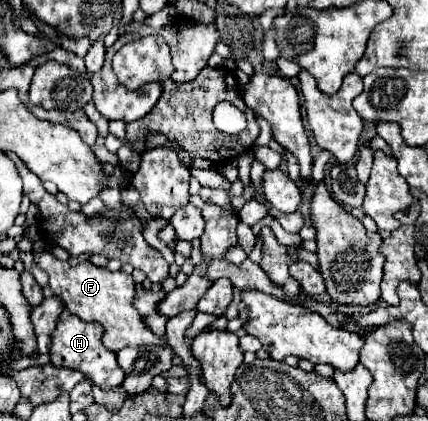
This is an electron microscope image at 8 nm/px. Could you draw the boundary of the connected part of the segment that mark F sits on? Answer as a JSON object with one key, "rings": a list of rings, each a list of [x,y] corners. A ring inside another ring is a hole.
{"rings":[[[51,251],[35,253],[35,263],[47,271],[49,287],[55,297],[61,297],[63,306],[83,321],[95,321],[103,325],[103,345],[117,353],[127,345],[165,345],[165,339],[155,337],[147,325],[143,325],[137,309],[133,309],[135,297],[135,281],[129,273],[109,271],[107,267],[97,267],[91,261],[81,261],[79,265],[71,265],[67,261],[59,261],[51,255]]]}

